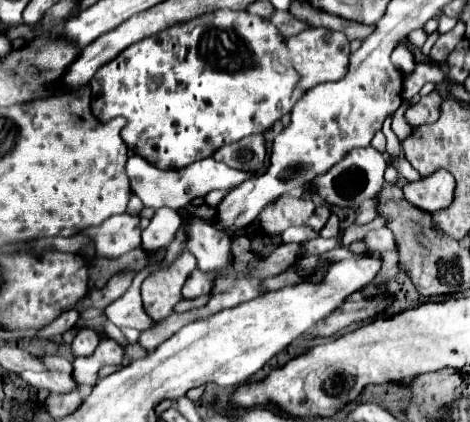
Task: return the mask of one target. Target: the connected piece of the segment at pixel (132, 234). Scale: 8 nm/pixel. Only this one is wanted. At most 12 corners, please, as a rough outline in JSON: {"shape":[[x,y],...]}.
{"shape":[[113,215],[83,233],[97,255],[121,257],[141,245],[139,217]]}

